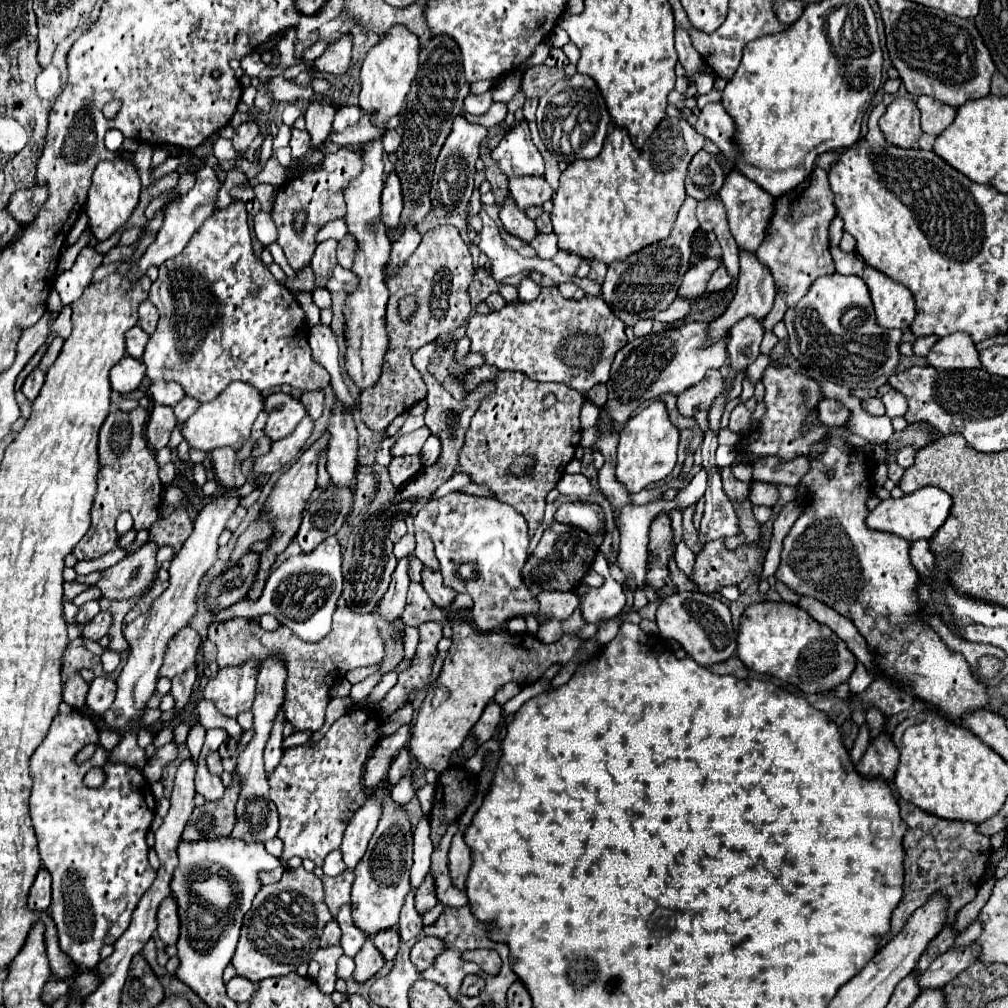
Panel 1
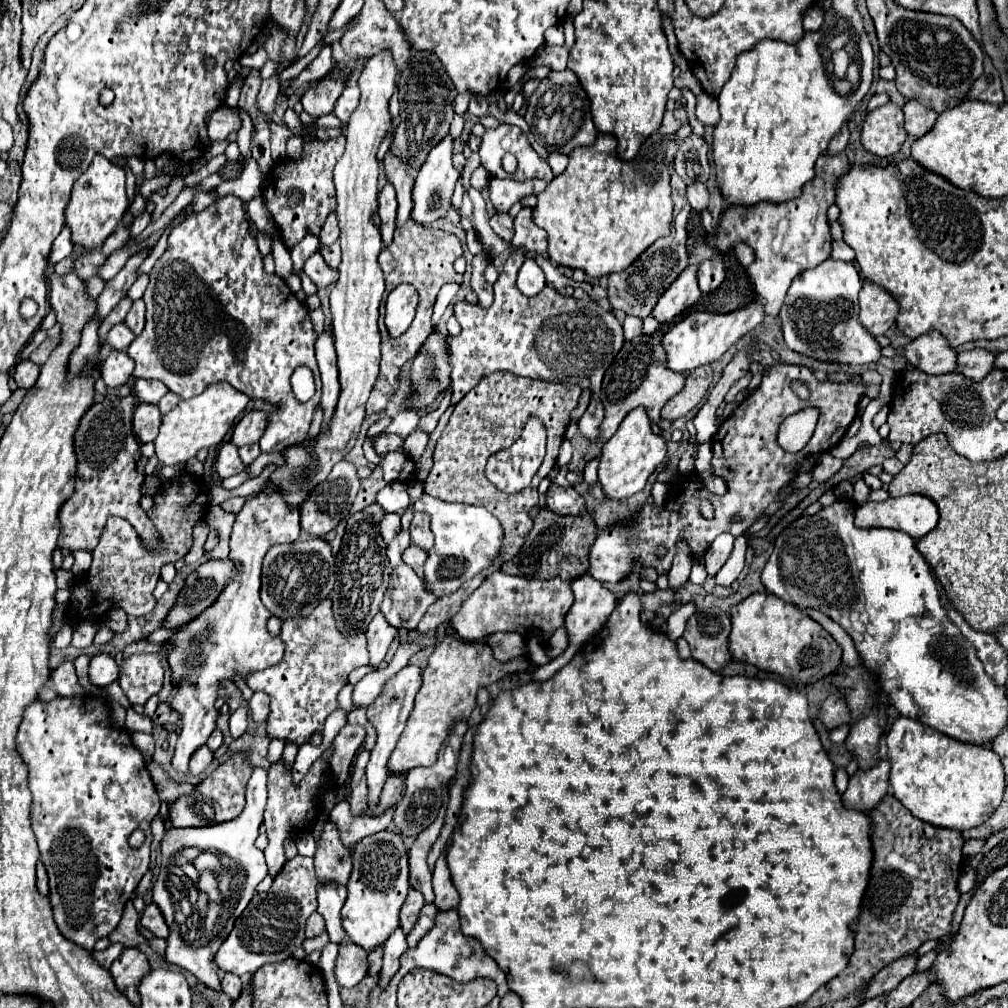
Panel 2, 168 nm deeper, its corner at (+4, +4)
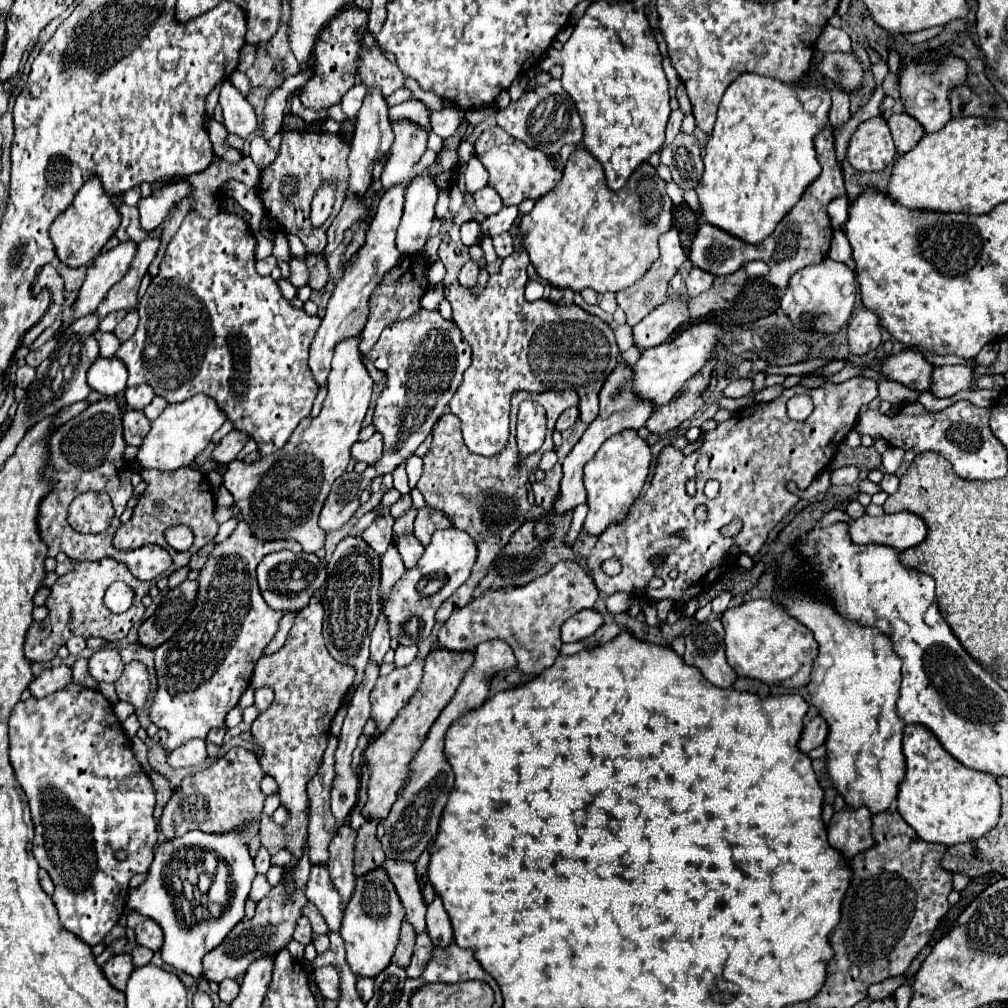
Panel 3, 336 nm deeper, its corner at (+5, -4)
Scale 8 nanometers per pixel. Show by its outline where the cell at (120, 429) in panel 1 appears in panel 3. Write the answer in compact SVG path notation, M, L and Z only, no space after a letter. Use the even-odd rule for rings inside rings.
M101 399L97 403L91 403L83 413L69 419L61 427L57 427L47 443L51 463L45 467L45 477L51 481L51 491L41 499L39 503L39 515L37 515L37 527L41 539L47 543L49 557L55 557L57 553L65 553L69 559L77 561L97 561L103 557L111 557L133 573L139 581L151 581L167 567L171 565L169 553L157 545L133 549L133 551L117 551L111 545L111 539L117 531L119 515L125 511L127 501L133 497L133 485L131 485L131 473L127 471L125 459L123 459L123 431L121 431L121 411L113 399ZM83 491L103 491L111 497L115 517L111 527L105 533L97 535L85 535L77 533L67 523L67 509L69 503Z

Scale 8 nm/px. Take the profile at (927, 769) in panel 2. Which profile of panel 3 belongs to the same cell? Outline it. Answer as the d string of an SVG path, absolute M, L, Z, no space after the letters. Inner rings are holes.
M905 725L903 755L907 761L907 775L905 775L905 781L901 783L901 789L897 795L897 811L915 829L915 833L921 839L925 839L929 843L941 843L945 847L953 847L957 843L977 841L979 837L983 837L987 831L991 831L997 825L1001 797L999 797L997 779L993 779L993 775L963 767L955 757L951 757L941 747L937 737L923 725Z

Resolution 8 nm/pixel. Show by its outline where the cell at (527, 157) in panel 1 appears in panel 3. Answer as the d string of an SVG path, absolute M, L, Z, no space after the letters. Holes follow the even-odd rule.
M491 127L481 133L481 137L475 141L475 157L489 171L487 185L491 185L499 193L503 205L519 205L525 199L537 201L561 179L561 173L557 167L553 167L549 155L539 149L529 149L525 143L513 139L507 131L501 131L499 127Z

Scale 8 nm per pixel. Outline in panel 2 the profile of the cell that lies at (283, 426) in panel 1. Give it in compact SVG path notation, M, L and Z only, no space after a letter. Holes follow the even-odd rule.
M250 409L236 423L236 427L232 431L232 443L238 445L238 447L250 445L250 443L258 443L260 437L264 435L266 427L268 427L266 413L260 411L260 409Z

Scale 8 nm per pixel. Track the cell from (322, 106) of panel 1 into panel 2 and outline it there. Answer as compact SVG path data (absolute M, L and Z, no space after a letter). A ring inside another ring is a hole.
M332 71L328 77L324 77L322 81L318 81L316 85L312 85L304 95L302 95L302 107L310 117L322 117L332 113L336 99L340 97L344 89L344 81L342 77Z

